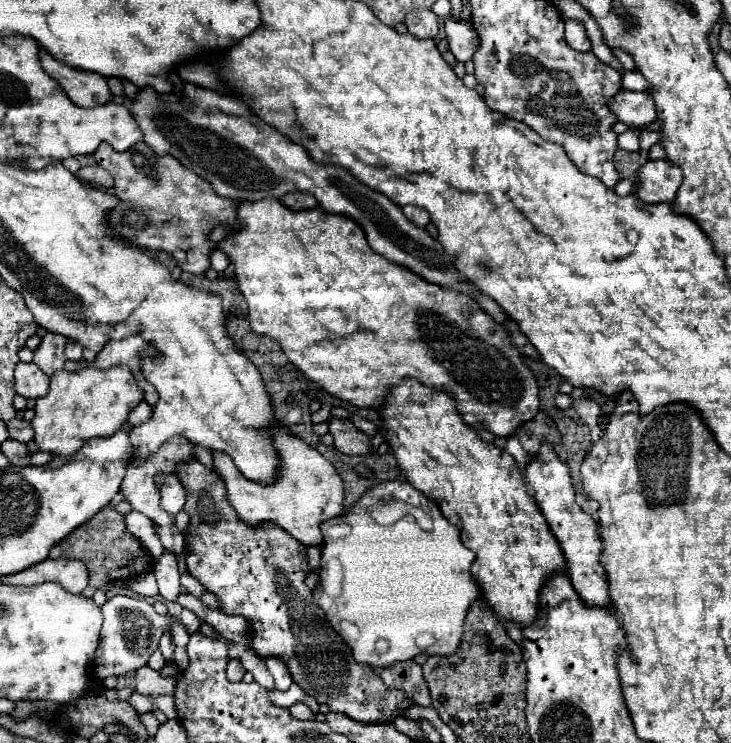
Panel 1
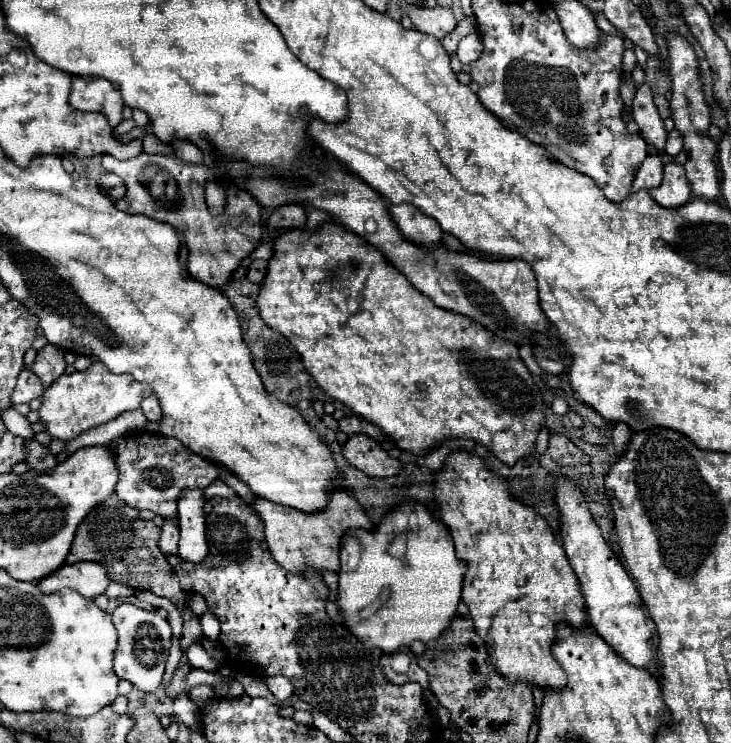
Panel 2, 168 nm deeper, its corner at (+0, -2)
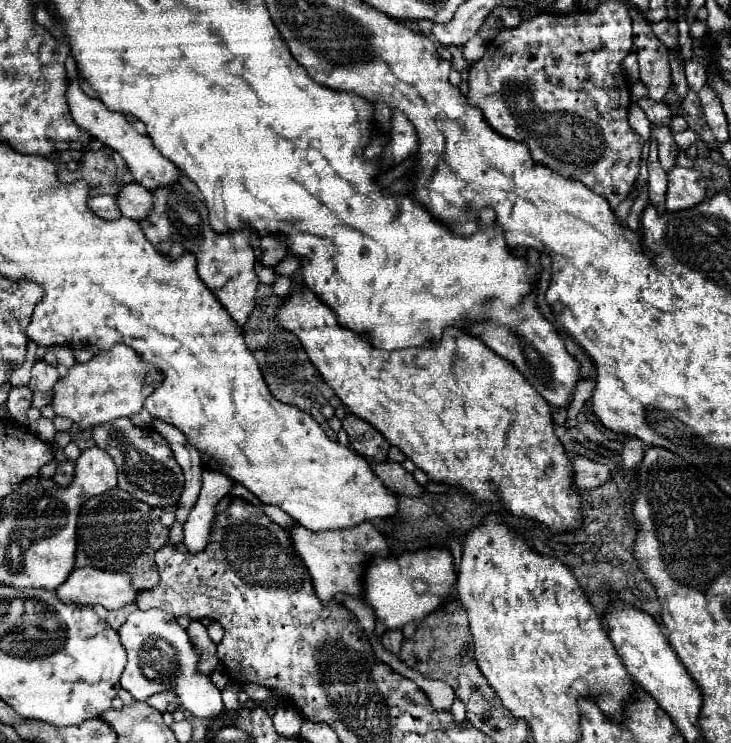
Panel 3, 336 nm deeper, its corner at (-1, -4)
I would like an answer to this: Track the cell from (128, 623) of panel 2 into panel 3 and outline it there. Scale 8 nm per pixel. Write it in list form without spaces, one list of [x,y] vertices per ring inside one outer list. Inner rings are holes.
[[[134,611],[118,631],[120,643],[128,653],[128,663],[120,677],[122,689],[130,691],[136,701],[146,701],[150,695],[174,689],[182,697],[182,707],[194,717],[214,719],[224,711],[220,689],[210,681],[208,675],[196,671],[198,651],[192,647],[186,629],[176,623],[176,617],[160,611]]]

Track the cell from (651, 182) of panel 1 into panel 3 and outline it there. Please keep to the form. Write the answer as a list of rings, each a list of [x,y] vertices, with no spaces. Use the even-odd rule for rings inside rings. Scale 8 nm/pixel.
[[[674,165],[672,171],[668,171],[668,191],[666,191],[666,211],[680,211],[680,209],[690,209],[698,205],[706,197],[706,179],[700,171],[696,169],[686,169]]]

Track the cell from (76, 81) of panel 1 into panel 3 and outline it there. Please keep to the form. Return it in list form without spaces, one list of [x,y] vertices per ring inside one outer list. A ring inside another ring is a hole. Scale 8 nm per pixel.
[[[69,55],[65,61],[65,69],[69,78],[68,91],[66,91],[66,101],[68,101],[68,107],[70,107],[70,113],[72,113],[72,119],[82,127],[86,129],[94,139],[102,141],[106,147],[118,151],[126,165],[130,167],[132,175],[134,175],[134,181],[140,183],[142,187],[146,189],[156,189],[160,185],[170,185],[170,183],[176,183],[178,181],[178,167],[174,163],[170,163],[170,159],[166,159],[164,155],[160,155],[160,151],[152,145],[152,139],[146,137],[146,135],[138,135],[134,131],[134,127],[130,125],[130,121],[126,119],[124,113],[118,113],[118,111],[110,111],[100,99],[92,99],[88,97],[80,85],[78,85],[78,75],[76,64],[71,55]]]

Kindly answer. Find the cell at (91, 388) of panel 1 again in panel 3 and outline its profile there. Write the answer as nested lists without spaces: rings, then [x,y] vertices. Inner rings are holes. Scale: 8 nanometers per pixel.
[[[114,347],[96,353],[88,363],[76,363],[66,377],[54,385],[52,409],[58,417],[66,417],[82,429],[110,423],[118,417],[140,413],[146,397],[160,383],[160,373],[144,365],[130,347]]]

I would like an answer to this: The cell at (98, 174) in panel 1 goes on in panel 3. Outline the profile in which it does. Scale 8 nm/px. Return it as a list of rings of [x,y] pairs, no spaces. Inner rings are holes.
[[[134,181],[122,185],[116,199],[118,199],[118,207],[120,207],[122,215],[130,217],[134,221],[144,219],[150,213],[150,207],[152,207],[150,191],[144,189],[142,185],[134,183]]]

